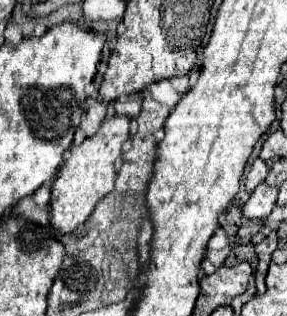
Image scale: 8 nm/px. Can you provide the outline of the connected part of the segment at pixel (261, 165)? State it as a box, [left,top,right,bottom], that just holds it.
[246,159,270,193]

